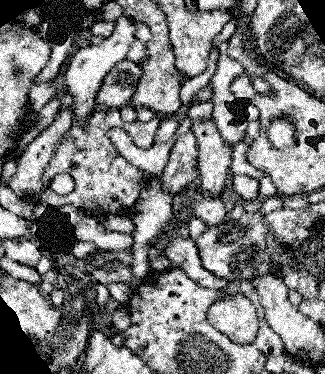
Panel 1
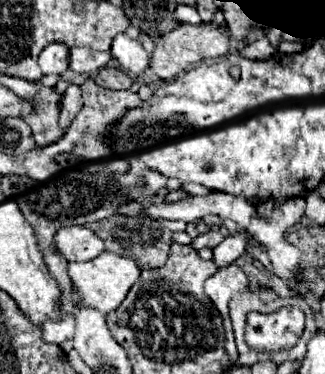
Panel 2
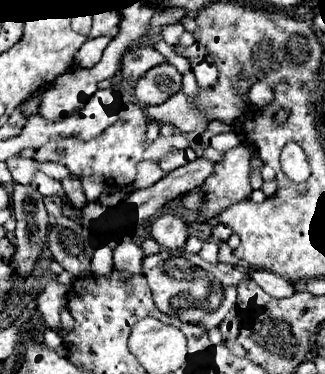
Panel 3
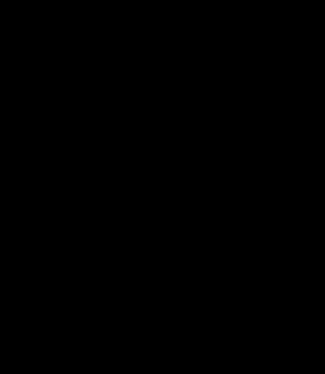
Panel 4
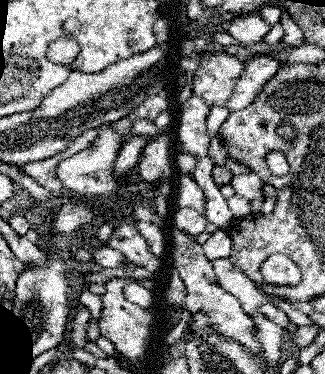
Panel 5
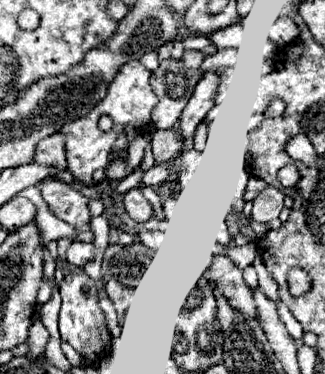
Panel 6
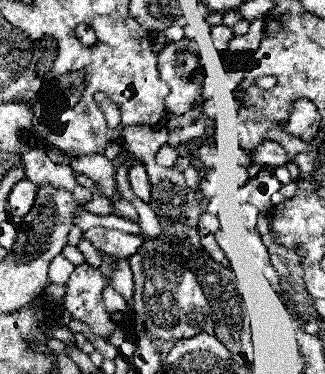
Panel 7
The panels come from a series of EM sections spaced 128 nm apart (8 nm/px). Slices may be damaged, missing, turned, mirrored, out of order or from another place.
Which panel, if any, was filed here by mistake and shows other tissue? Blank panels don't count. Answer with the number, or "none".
2

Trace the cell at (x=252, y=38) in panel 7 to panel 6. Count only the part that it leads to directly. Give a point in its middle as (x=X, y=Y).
(x=204, y=98)

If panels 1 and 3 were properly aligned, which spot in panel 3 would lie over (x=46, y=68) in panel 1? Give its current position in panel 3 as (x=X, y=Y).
(x=106, y=43)

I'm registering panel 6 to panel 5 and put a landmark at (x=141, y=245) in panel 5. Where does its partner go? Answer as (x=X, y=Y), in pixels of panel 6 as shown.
(x=94, y=239)

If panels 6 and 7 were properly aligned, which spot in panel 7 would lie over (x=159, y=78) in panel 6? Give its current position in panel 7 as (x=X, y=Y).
(x=169, y=60)

